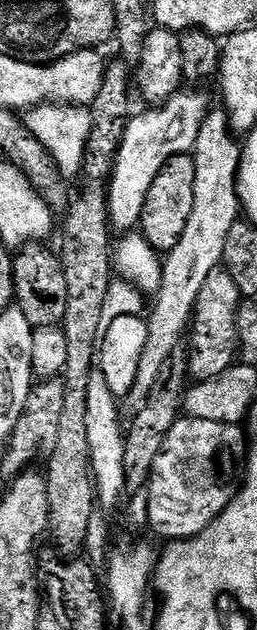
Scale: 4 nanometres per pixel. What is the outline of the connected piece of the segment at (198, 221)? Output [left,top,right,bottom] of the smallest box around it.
[130,109,241,402]

